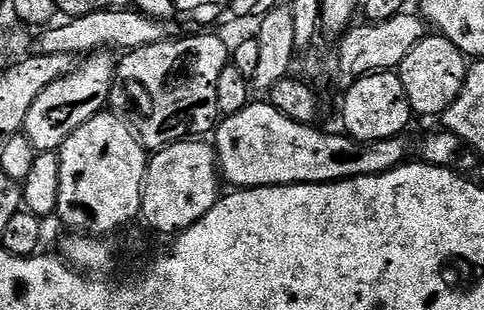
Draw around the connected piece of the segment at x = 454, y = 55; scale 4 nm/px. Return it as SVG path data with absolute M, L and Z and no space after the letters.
M427 36L407 52L407 56L401 61L399 67L403 92L407 92L409 107L412 108L414 115L437 114L444 115L451 104L459 96L459 92L465 83L467 73L467 55L451 40L440 36Z

